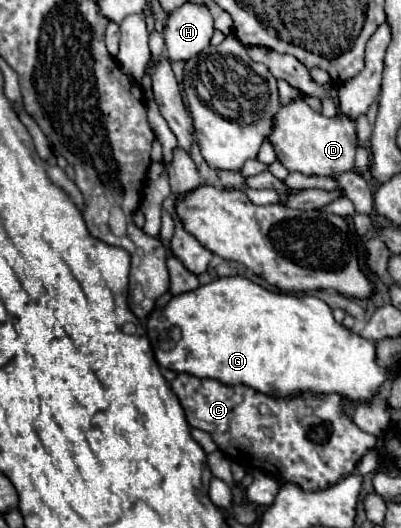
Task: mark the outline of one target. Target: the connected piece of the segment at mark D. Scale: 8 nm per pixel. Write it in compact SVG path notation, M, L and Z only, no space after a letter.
M294 101L292 105L282 105L274 119L274 129L270 133L278 161L288 171L298 171L302 175L324 175L334 177L354 169L356 155L356 119L350 119L342 111L336 117L324 117L322 113L310 109L304 101Z

